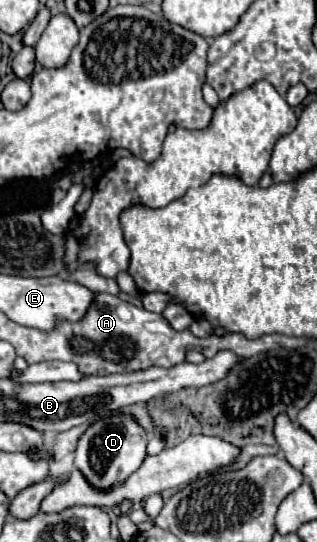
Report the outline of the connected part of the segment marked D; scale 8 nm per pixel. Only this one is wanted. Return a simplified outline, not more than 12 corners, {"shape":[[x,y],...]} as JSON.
{"shape":[[114,412],[78,442],[76,468],[96,490],[124,484],[148,436]]}

